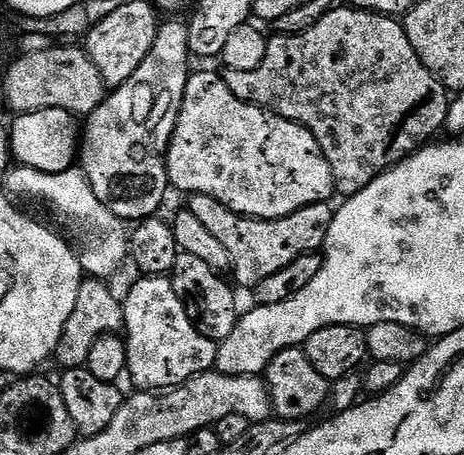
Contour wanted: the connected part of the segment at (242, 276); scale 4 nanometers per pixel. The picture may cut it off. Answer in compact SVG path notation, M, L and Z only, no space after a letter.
M204 194L190 195L189 208L193 216L197 216L197 220L201 220L208 232L213 232L213 236L217 236L217 240L221 240L221 245L229 251L230 273L235 274L234 281L240 287L248 288L259 286L261 280L269 280L273 272L281 272L281 268L285 268L285 264L293 264L297 256L322 251L329 236L329 224L333 224L335 215L331 202L318 202L277 220L246 218L221 204L221 200Z

